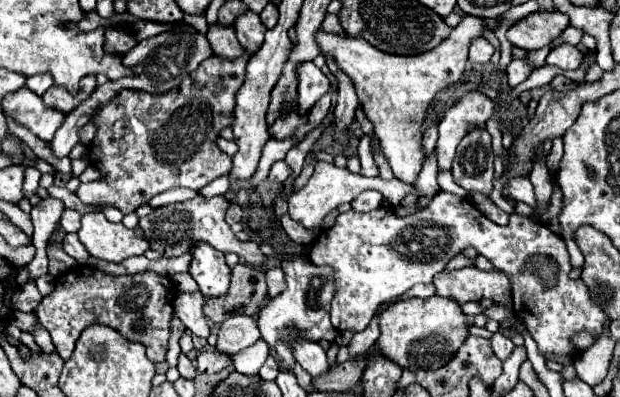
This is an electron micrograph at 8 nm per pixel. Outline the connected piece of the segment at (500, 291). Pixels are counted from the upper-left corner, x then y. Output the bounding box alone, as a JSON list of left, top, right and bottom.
[434,267,512,305]

